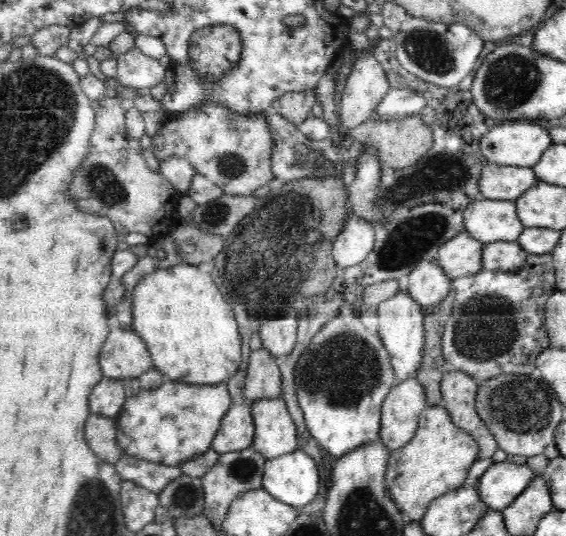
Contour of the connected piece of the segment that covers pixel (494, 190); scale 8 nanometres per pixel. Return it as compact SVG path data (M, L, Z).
M488 162L481 172L479 186L483 198L514 200L536 182L532 168Z

